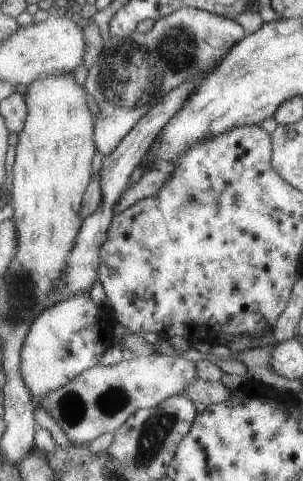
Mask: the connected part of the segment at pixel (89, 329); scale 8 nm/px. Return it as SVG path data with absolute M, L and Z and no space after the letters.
M87 294L57 303L35 318L26 336L20 368L33 398L56 391L99 364L103 354L115 344L117 322L114 317L106 306L97 306Z

